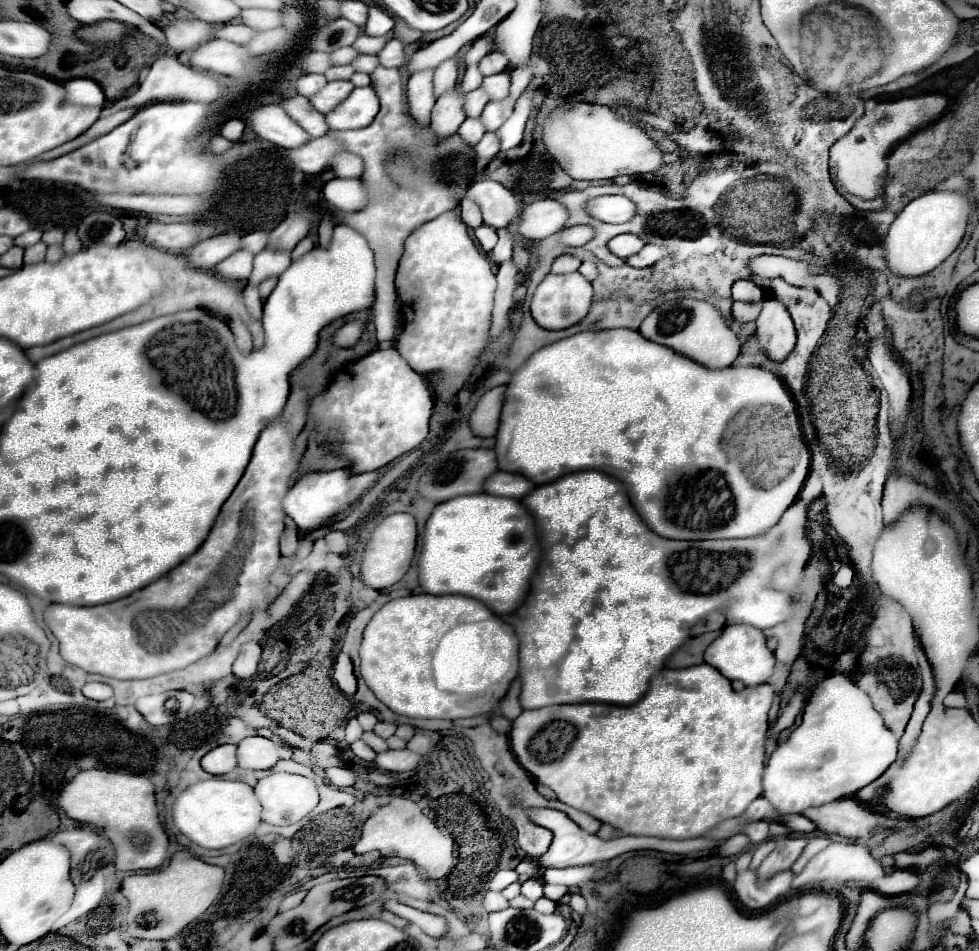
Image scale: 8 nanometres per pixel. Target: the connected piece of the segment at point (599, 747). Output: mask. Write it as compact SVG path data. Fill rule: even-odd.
M701 663L687 669L661 669L649 681L649 691L629 707L583 703L551 705L535 711L523 711L511 729L511 749L517 761L537 781L551 787L559 801L583 809L595 819L613 825L623 835L655 835L667 839L699 837L717 823L739 817L747 805L761 795L761 777L765 769L767 711L775 689L769 683L733 691L731 681L715 667ZM563 719L577 729L575 745L561 759L541 763L529 753L529 741L537 729Z

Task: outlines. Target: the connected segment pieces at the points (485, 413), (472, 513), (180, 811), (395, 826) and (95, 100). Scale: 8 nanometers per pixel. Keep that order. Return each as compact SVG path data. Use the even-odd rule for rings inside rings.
M503 385L489 389L487 393L481 395L481 399L477 401L477 405L469 417L469 427L475 437L493 437L497 433L503 401L505 401Z
M487 493L463 495L439 503L425 523L421 543L423 545L417 559L417 573L419 573L419 585L425 593L471 595L477 601L483 601L497 615L513 613L523 605L529 593L529 581L541 557L539 541L535 537L535 523L533 517L527 513L527 509L517 499L507 497L499 499Z
M209 779L183 789L171 807L175 827L193 843L205 849L223 849L255 833L261 823L261 805L253 787L241 781Z
M391 797L391 801L383 807L377 807L369 819L363 823L361 839L353 845L357 855L367 851L379 851L383 857L403 857L421 867L429 879L441 879L453 867L453 839L443 835L435 823L423 815L415 801L407 797Z
M71 79L65 83L67 99L77 105L89 105L89 107L103 107L105 95L103 89L93 79Z

